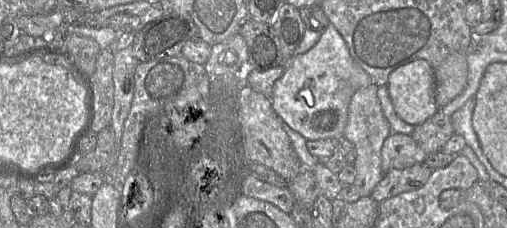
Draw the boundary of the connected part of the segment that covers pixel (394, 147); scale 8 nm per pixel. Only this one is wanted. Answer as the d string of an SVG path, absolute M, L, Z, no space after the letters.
M390 134L381 150L383 174L424 163L427 154L416 144L412 135Z

